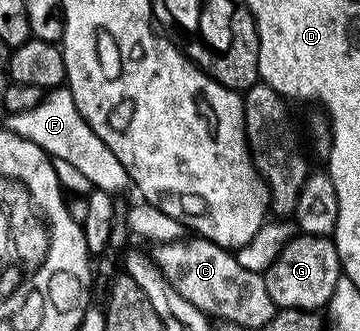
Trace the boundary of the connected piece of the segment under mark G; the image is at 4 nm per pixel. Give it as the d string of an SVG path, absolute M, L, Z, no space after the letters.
M304 234L292 238L264 272L264 278L275 308L295 307L301 311L325 308L336 289L336 281L343 278L342 262L333 238Z

